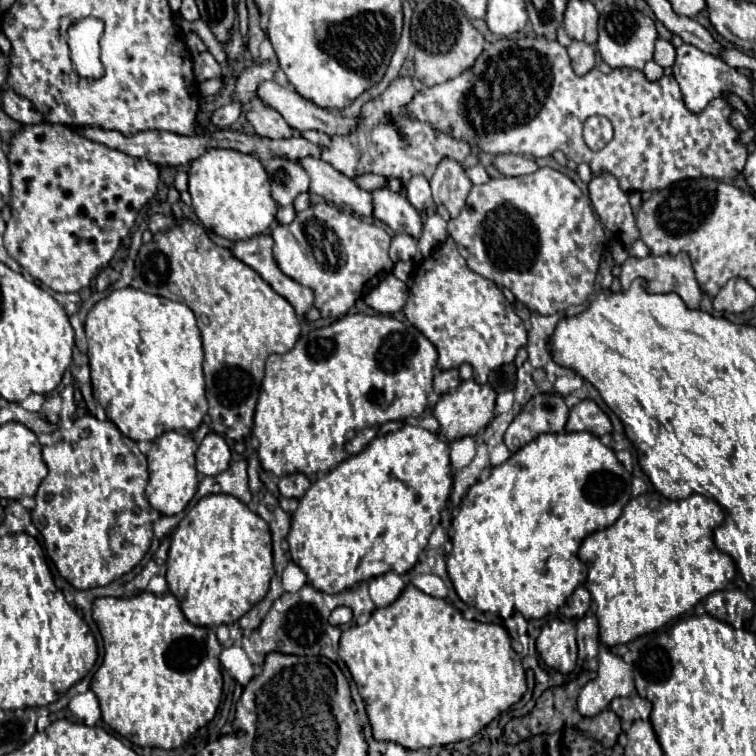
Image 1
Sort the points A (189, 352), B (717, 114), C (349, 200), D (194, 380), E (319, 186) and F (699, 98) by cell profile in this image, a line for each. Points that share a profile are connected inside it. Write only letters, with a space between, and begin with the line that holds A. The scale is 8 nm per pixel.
A D
B
C E
F

